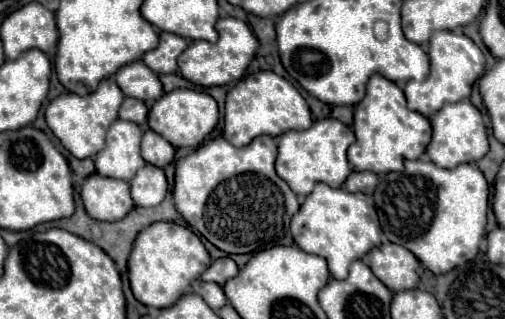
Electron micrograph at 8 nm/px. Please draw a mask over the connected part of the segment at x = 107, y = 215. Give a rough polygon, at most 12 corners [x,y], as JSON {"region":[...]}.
{"region":[[92,173],[86,213],[118,221],[134,207],[128,183]]}

